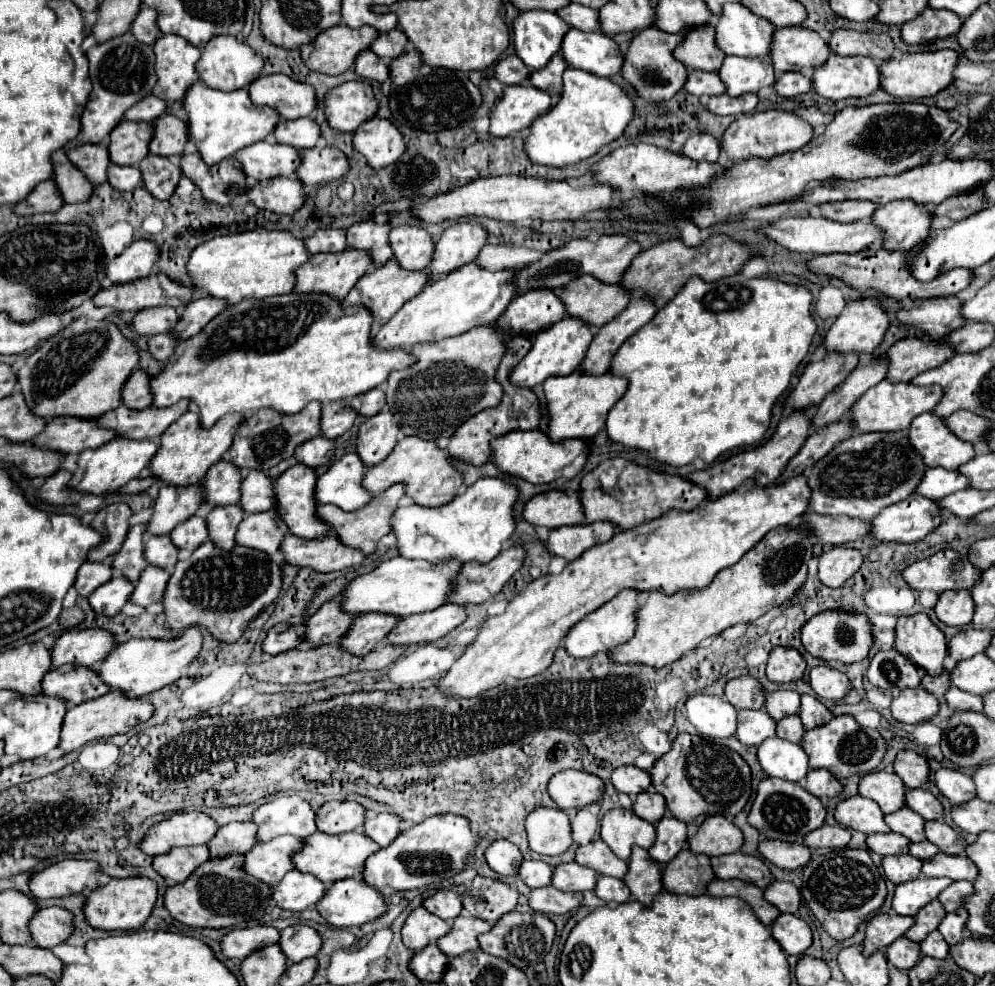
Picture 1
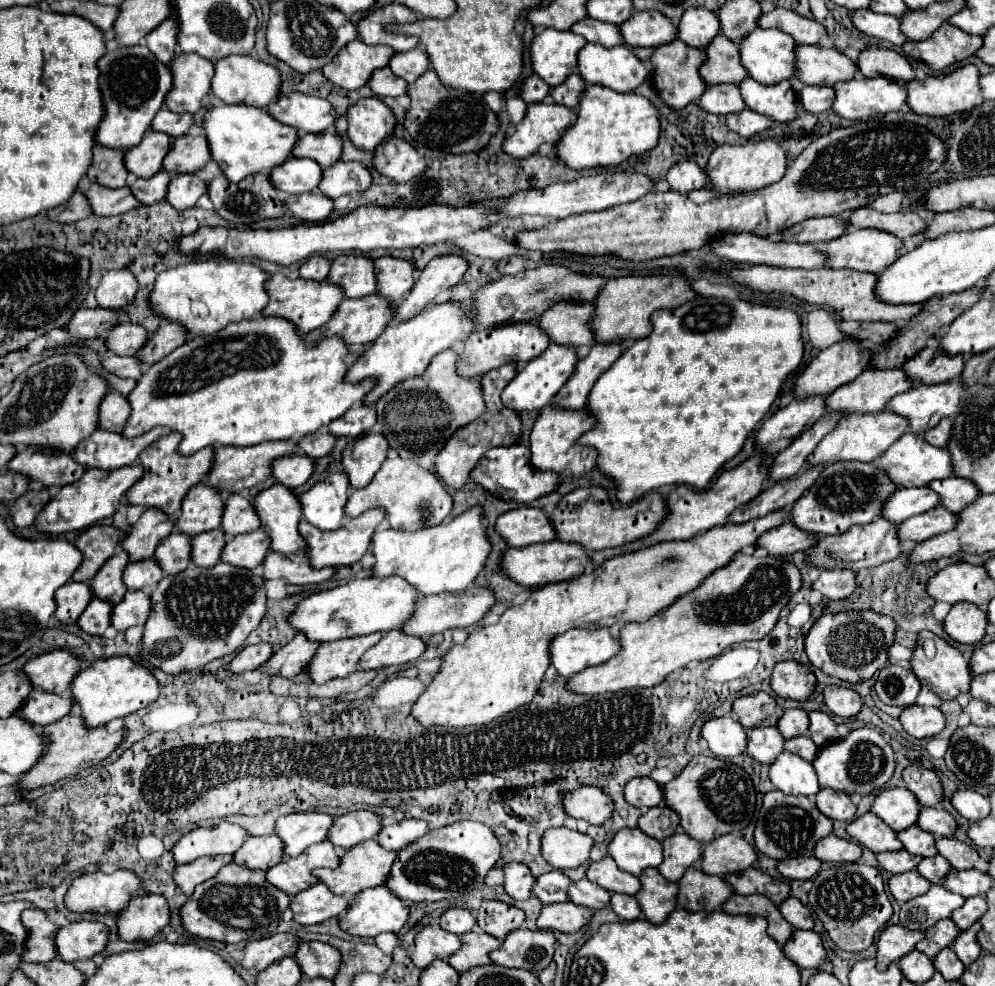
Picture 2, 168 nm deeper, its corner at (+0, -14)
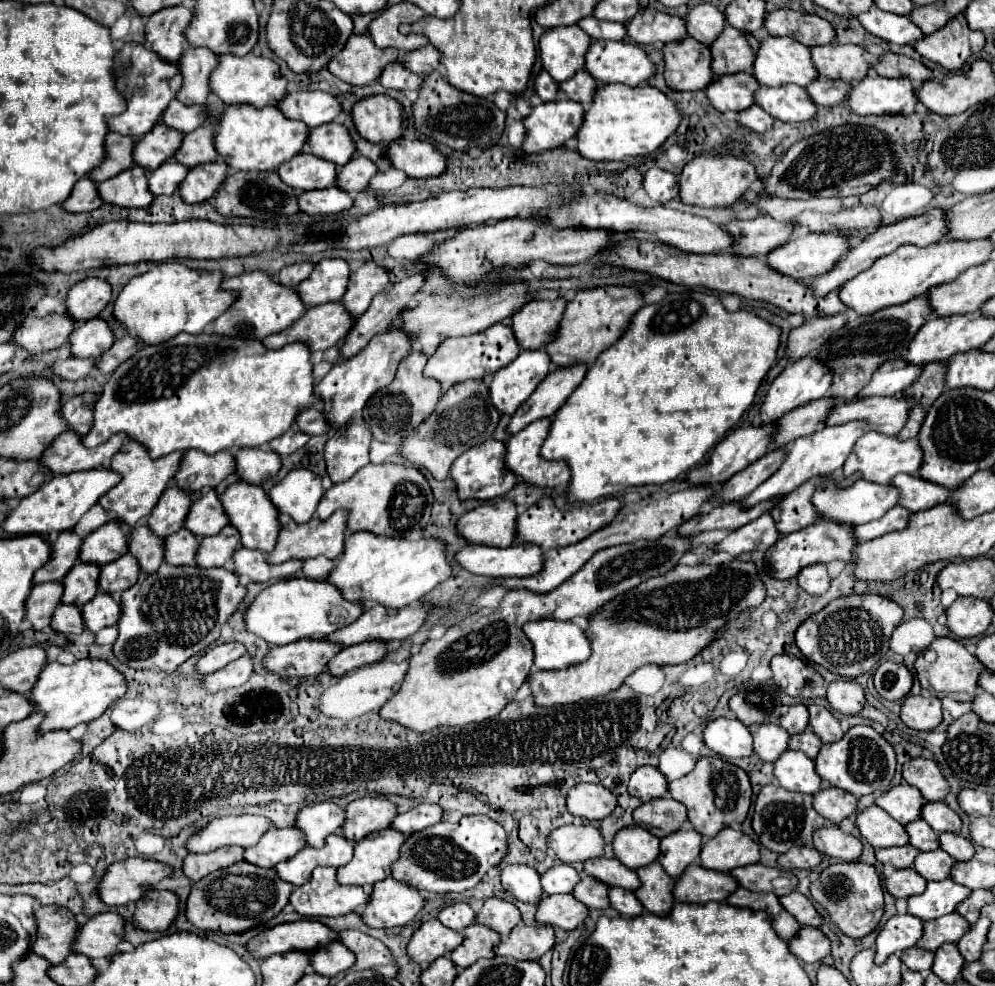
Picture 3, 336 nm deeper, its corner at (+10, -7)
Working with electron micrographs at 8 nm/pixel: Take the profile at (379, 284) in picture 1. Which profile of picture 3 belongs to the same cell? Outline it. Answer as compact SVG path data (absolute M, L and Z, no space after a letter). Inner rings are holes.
M335 301L309 307L305 317L297 319L289 329L283 329L281 333L265 337L263 343L269 345L269 349L279 349L287 343L301 341L309 345L311 351L325 351L345 339L353 325L355 319L349 317L341 301Z

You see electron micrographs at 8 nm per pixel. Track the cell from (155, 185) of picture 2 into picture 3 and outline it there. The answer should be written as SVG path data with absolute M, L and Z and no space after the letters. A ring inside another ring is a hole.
M175 159L165 161L155 171L149 171L149 191L153 195L173 195L177 185L185 179L189 167L177 163Z

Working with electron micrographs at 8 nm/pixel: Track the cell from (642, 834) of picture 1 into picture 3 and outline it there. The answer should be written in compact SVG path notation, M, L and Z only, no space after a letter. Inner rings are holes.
M639 825L625 827L625 829L617 831L617 835L613 839L613 851L615 851L615 857L627 869L635 871L657 859L659 839Z

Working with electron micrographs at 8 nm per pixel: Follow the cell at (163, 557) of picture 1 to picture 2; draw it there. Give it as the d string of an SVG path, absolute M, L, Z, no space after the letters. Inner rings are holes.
M153 558L131 562L123 572L123 584L127 590L153 588L161 578L163 578L163 570L159 568L159 564L155 564Z

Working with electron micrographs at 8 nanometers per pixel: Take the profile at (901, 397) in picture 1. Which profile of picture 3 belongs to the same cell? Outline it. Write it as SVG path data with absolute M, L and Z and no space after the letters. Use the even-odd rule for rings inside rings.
M849 421L845 425L825 427L817 433L811 433L809 437L799 437L789 447L789 455L783 461L783 465L777 469L777 473L771 475L765 483L761 483L751 495L747 495L741 501L741 505L751 507L759 501L765 501L765 499L771 499L771 497L777 497L777 495L787 495L787 493L791 493L793 489L797 489L799 485L803 485L807 479L811 479L815 475L827 475L827 473L833 473L833 471L841 469L843 463L847 461L851 449L853 449L853 445L857 443L857 439L863 437L867 431L869 431L869 425L865 425L865 421Z

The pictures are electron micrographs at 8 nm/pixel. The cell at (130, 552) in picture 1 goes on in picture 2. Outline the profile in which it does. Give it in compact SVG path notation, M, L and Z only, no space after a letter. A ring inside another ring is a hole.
M121 550L115 556L111 556L107 560L107 564L103 564L103 568L93 576L91 580L91 590L95 594L95 598L117 604L119 600L123 600L123 594L127 592L127 588L123 588L123 568L127 566L127 554Z

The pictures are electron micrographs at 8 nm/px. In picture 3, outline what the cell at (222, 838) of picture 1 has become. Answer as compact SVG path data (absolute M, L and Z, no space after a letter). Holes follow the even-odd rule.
M269 829L257 845L245 849L245 861L251 861L259 867L273 867L289 857L293 857L299 849L305 847L303 835L299 829Z

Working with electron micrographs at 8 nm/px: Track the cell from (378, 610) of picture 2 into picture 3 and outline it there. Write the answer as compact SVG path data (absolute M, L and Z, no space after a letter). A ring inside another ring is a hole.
M287 579L275 585L269 585L265 591L257 595L251 607L245 613L247 629L267 643L287 645L303 637L327 637L337 629L357 621L357 617L365 611L365 605L357 605L357 601L345 601L341 593L337 593L335 585L327 581L311 581L311 579Z

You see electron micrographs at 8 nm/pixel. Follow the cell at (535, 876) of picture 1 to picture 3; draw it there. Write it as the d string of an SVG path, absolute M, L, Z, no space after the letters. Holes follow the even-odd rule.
M555 865L541 875L541 887L545 895L559 895L571 893L573 887L579 883L579 875L571 865Z

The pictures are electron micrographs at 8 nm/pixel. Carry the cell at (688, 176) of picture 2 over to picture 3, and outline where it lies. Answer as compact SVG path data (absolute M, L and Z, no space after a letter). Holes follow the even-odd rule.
M651 167L645 173L643 187L645 187L647 195L657 203L667 203L667 201L679 197L679 177L671 171L665 171L659 167Z

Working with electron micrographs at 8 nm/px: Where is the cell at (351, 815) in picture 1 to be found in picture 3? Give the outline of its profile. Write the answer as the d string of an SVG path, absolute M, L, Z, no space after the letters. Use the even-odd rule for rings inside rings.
M383 797L355 799L345 809L345 825L341 827L341 835L351 841L359 841L369 833L387 829L395 815L397 807Z

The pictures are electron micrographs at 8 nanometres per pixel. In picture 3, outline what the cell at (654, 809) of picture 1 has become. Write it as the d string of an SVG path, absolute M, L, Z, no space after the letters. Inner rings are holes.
M671 797L649 799L633 811L633 819L637 825L645 827L653 835L665 837L685 825L687 809L685 809L685 805L677 803Z

